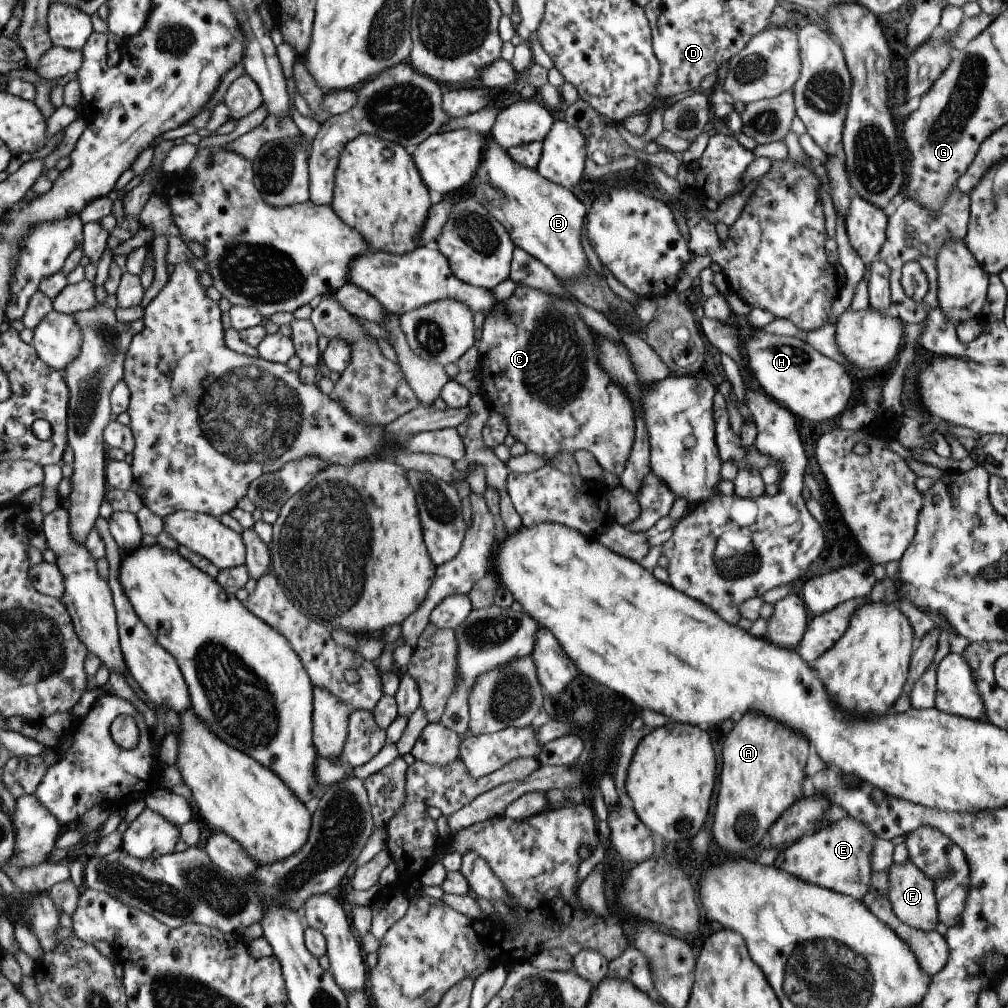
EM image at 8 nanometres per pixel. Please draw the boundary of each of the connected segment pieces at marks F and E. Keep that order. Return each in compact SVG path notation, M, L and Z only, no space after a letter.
M911 861L891 863L888 870L887 896L893 914L907 926L922 931L935 931L938 923L932 880L929 880Z
M846 815L840 820L821 827L817 832L799 837L779 852L772 864L803 882L849 895L861 901L870 882L872 870L868 856L875 838L876 836L863 823Z

